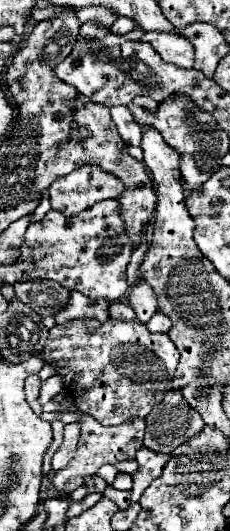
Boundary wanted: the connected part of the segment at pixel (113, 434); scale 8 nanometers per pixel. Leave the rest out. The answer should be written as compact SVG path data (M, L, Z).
M82 414L80 420L78 420L78 426L80 426L80 442L78 442L76 456L72 458L72 462L66 468L58 470L54 474L54 478L52 478L52 484L54 484L58 494L66 494L66 484L74 476L88 478L88 476L94 476L96 470L100 466L104 466L104 464L116 466L118 462L134 458L136 450L142 446L142 436L144 436L146 420L144 418L134 418L134 420L128 420L128 422L118 424L118 426L102 426L102 424L98 424L98 420L92 420L92 416Z

